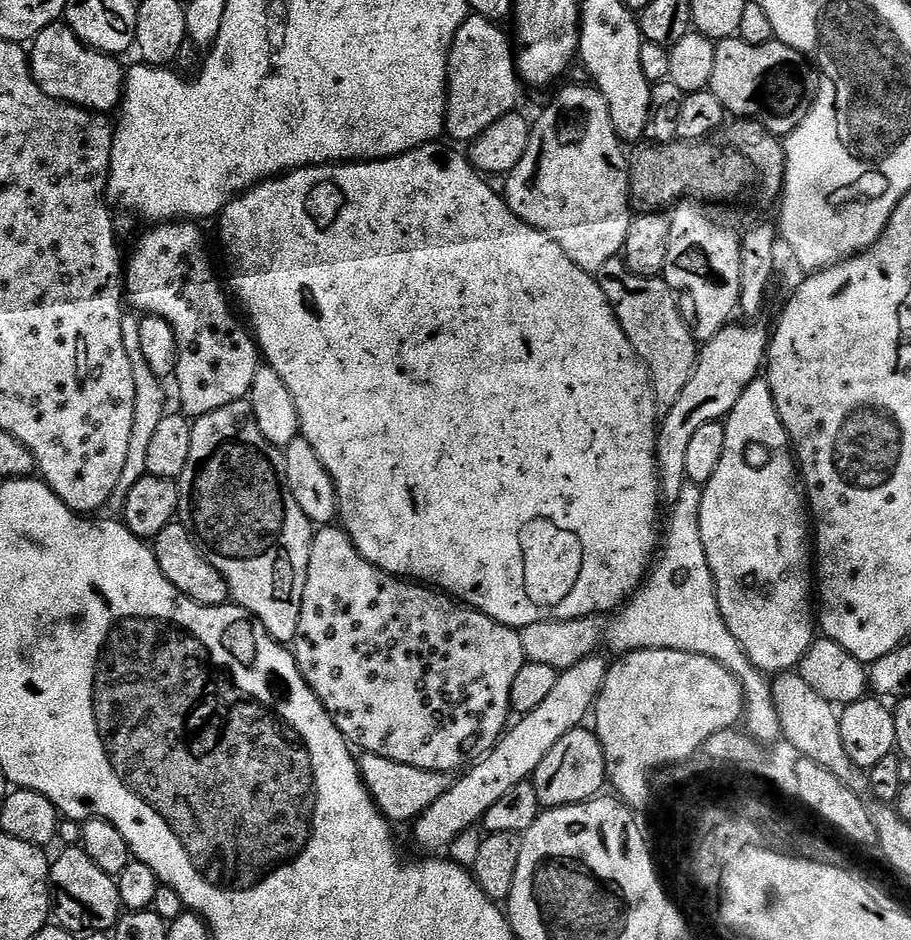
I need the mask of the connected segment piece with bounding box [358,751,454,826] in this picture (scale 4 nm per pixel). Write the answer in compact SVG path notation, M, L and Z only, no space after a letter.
M361 751L358 756L358 765L360 778L368 793L372 795L376 809L383 814L385 820L396 826L404 823L407 825L417 820L450 788L454 779L451 772L435 772L422 770L418 766L406 766L402 762L382 758L373 752Z

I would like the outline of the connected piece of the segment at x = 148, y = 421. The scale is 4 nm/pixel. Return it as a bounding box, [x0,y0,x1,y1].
[111,314,168,506]

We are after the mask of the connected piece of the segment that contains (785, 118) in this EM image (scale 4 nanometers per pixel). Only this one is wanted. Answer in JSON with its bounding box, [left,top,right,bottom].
[708,38,814,138]

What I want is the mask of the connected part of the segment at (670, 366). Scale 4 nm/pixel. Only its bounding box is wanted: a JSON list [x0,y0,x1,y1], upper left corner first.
[594,258,698,409]

